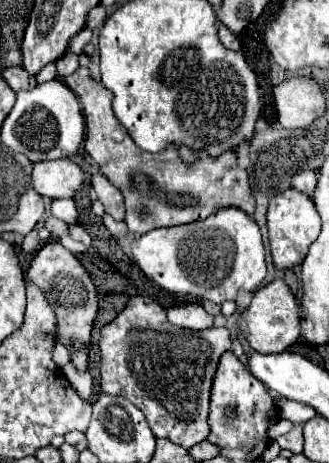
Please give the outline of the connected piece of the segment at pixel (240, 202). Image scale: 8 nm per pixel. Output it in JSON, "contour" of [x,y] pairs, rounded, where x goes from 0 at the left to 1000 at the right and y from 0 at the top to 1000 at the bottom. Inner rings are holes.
{"contour":[[[261,145],[207,162],[195,179],[237,205],[261,253],[261,330],[298,352],[328,391],[371,413],[383,434],[383,486],[395,503],[438,508],[462,495],[529,490],[626,473],[663,447],[711,443],[754,464],[772,460],[778,434],[766,425],[754,369],[729,365],[717,326],[687,326],[669,339],[644,339],[620,326],[596,326],[590,352],[559,352],[541,313],[511,313],[486,330],[426,326],[377,270],[340,240],[340,201],[292,171],[280,171]]]}

